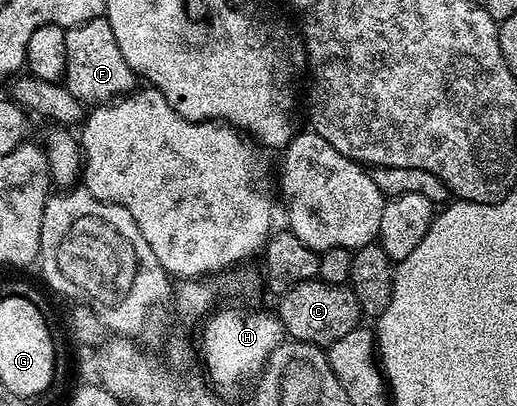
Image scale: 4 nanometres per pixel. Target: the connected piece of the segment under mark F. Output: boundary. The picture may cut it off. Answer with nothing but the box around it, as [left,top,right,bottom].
[65,18,136,106]

